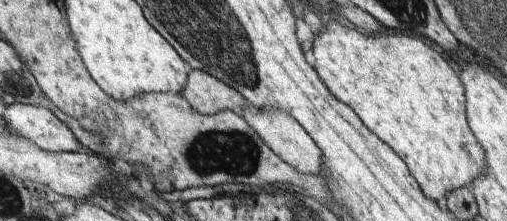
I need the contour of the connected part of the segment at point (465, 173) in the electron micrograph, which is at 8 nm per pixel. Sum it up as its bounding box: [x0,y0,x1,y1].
[313,16,486,202]

